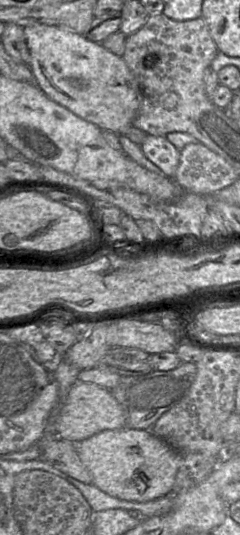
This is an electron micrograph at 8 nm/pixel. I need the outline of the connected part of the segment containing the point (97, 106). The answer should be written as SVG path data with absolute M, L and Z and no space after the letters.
M34 24L23 29L30 53L28 66L45 95L102 130L125 135L140 107L141 91L123 58L64 27Z

